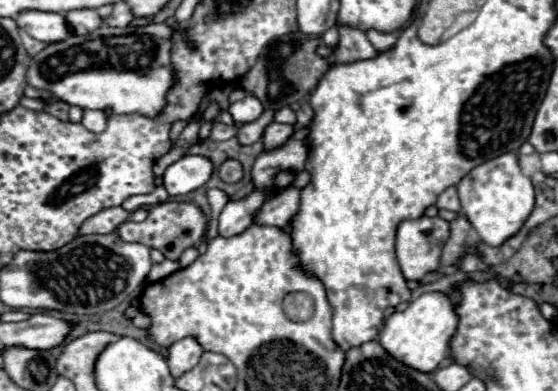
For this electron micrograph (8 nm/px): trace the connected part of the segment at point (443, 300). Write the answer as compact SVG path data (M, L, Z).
M424 293L402 313L392 313L378 335L378 343L390 357L420 373L432 373L446 359L450 337L456 331L456 315L452 301L442 293Z

